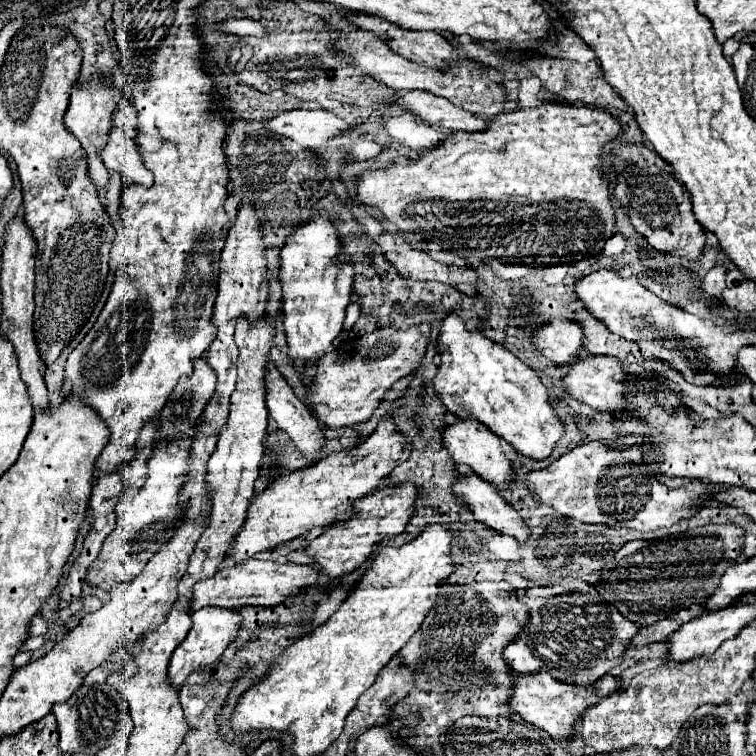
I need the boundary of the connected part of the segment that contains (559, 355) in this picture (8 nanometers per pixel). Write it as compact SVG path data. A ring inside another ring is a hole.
M553 320L533 336L535 350L559 366L569 366L583 356L583 330L577 322Z

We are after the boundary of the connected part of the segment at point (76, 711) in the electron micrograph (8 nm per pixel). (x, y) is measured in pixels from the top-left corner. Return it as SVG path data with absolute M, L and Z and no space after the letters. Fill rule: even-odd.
M83 684L83 688L79 688L67 702L53 706L51 712L59 722L59 748L71 754L97 754L109 746L109 738L115 732L121 732L121 738L127 740L133 730L133 718L129 718L129 702L125 702L121 692L109 684Z

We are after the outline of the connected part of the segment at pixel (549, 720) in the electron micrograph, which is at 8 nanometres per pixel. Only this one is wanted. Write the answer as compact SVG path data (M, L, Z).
M539 672L539 674L513 674L515 678L515 694L509 700L509 706L525 720L531 722L533 726L549 732L549 736L557 742L563 744L563 748L569 750L569 738L575 734L573 726L575 722L583 716L583 712L597 704L601 698L617 692L621 688L619 680L611 674L607 674L605 678L597 680L593 686L583 688L583 686L571 686L571 684L563 684L557 682L553 676Z

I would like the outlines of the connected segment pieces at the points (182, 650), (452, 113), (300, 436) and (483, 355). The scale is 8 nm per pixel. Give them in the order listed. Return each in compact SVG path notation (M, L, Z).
M201 608L201 610L195 610L191 618L193 618L193 628L173 652L173 658L169 664L169 680L177 688L187 680L187 676L193 670L199 670L203 666L217 662L217 658L225 652L225 648L235 640L237 630L243 622L243 616L237 610L221 610L221 608Z
M411 90L407 94L401 94L397 98L397 104L401 108L407 108L409 112L413 112L431 126L439 126L447 130L463 130L463 132L487 130L487 122L483 118L477 118L467 110L453 106L447 98L439 98L423 90Z
M271 362L267 366L267 408L275 426L285 430L303 454L317 454L323 448L319 422Z
M455 314L441 320L439 354L441 366L437 368L433 384L449 412L461 420L479 420L531 460L545 460L551 456L557 440L565 434L565 426L549 406L547 388L535 370L501 344L489 340L483 332L467 330L465 322Z

